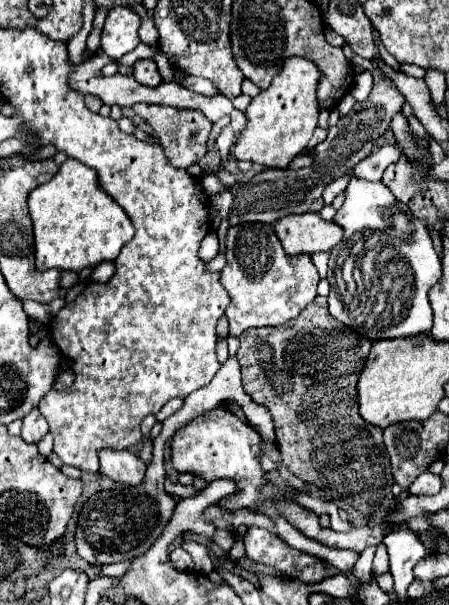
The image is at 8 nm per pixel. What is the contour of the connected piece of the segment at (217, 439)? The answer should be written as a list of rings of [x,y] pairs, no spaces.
[[[213,408],[195,420],[191,420],[187,426],[179,428],[173,434],[171,440],[171,462],[177,472],[191,472],[197,476],[203,476],[207,482],[213,482],[217,478],[231,478],[237,482],[237,492],[223,498],[219,504],[235,510],[235,508],[255,508],[255,504],[265,502],[267,498],[259,492],[259,486],[263,486],[267,480],[263,476],[259,456],[261,456],[261,438],[259,434],[243,424],[237,416],[233,416],[225,408]]]

